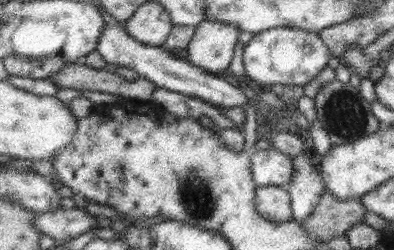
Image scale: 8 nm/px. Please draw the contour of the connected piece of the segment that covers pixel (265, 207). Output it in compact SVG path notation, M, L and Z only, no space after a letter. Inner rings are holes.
M283 186L258 187L255 206L260 216L273 223L292 220L291 196Z

